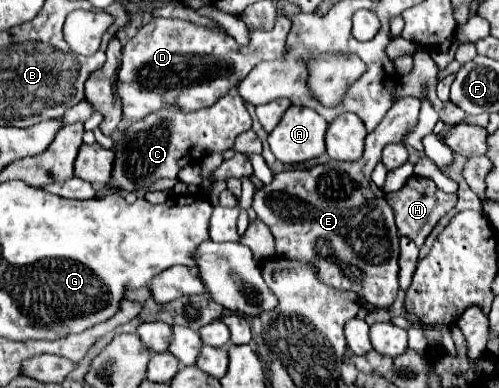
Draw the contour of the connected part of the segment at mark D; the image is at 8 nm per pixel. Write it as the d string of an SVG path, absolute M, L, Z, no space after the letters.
M278 16L272 30L252 30L250 44L238 46L234 38L222 30L210 30L182 20L150 18L122 48L116 88L124 104L124 126L168 104L182 106L184 110L212 106L230 86L238 86L258 62L284 58L288 30L290 20Z

